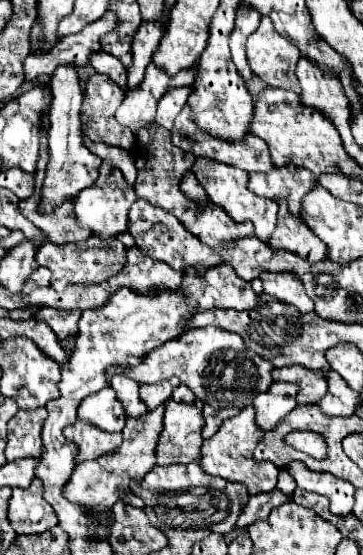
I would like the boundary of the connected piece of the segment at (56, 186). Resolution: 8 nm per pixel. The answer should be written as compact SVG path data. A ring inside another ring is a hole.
M61 66L55 70L53 78L51 78L51 88L53 88L53 100L51 100L51 128L49 128L49 164L47 164L47 176L45 176L45 184L43 184L43 202L47 210L53 210L55 206L59 206L63 200L67 200L69 196L77 196L83 188L95 184L99 172L97 168L101 166L101 158L91 154L89 148L83 144L83 132L81 132L81 120L79 120L79 108L83 102L83 94L81 94L81 86L79 86L79 78L75 72L75 66Z

